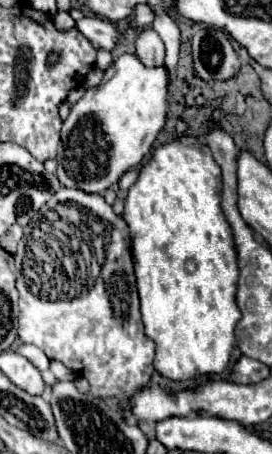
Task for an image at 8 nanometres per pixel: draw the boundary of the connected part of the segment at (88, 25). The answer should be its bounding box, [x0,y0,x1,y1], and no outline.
[76,17,117,50]

